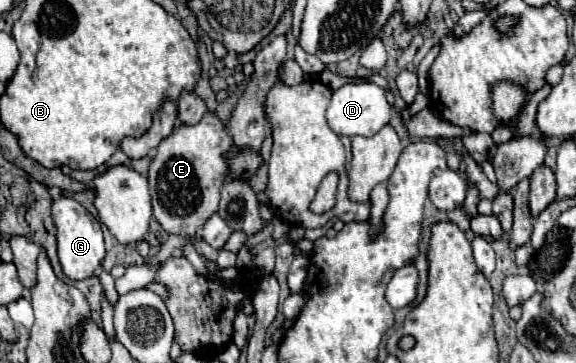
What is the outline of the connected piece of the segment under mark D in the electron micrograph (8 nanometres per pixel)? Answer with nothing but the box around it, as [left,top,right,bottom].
[327,82,391,136]

